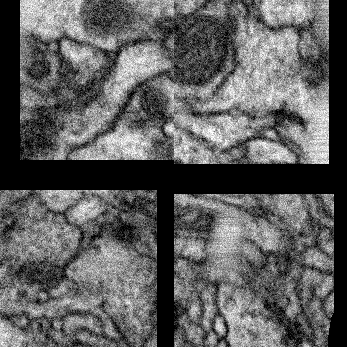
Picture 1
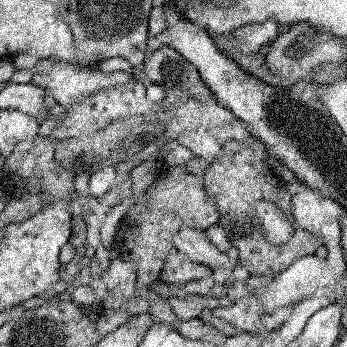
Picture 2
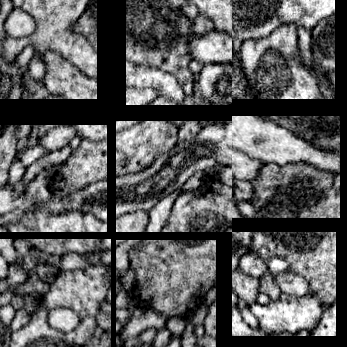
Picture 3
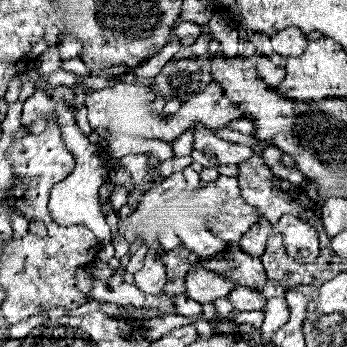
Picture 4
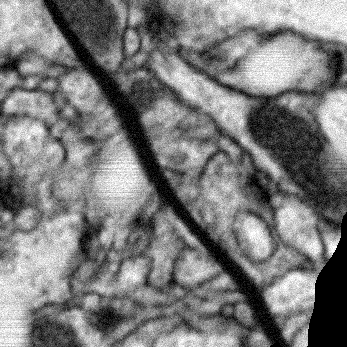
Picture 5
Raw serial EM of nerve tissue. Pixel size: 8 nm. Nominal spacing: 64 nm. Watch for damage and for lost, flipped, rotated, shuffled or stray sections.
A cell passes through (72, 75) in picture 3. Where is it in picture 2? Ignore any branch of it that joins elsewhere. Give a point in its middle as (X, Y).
(70, 85)

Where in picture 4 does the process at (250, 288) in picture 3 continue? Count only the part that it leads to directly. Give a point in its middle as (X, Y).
(206, 287)

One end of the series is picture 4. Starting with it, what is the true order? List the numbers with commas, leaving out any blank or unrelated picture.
4, 5, 2, 1, 3

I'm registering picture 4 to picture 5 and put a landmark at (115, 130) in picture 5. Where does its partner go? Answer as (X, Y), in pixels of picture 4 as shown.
(118, 145)

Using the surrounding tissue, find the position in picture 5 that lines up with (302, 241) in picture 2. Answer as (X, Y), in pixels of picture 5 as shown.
(285, 255)

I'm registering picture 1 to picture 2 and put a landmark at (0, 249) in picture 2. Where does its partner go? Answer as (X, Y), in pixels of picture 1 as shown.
(283, 334)

